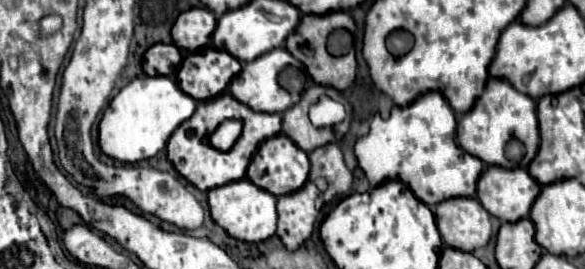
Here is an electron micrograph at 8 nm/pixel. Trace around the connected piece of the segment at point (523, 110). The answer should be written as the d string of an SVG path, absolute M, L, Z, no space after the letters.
M489 78L475 106L461 116L457 124L457 142L461 148L465 148L465 152L477 156L485 164L513 168L515 164L509 162L503 154L505 144L513 136L519 136L519 140L527 146L527 164L529 164L529 160L537 154L537 146L539 146L539 124L537 124L535 102L529 96L517 92L509 82L501 78Z

